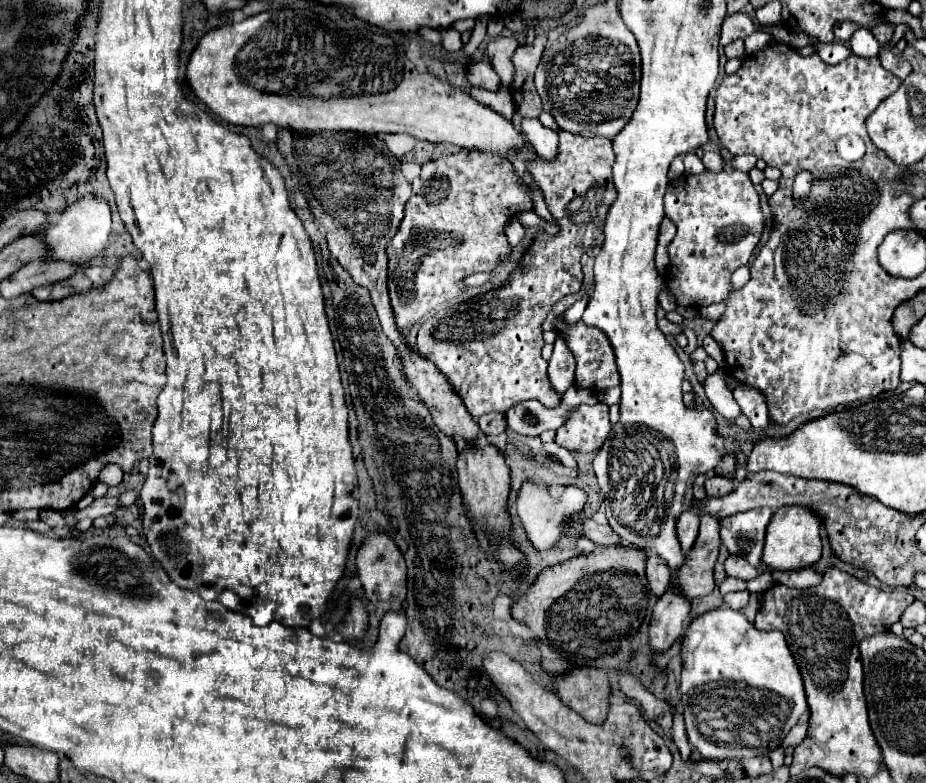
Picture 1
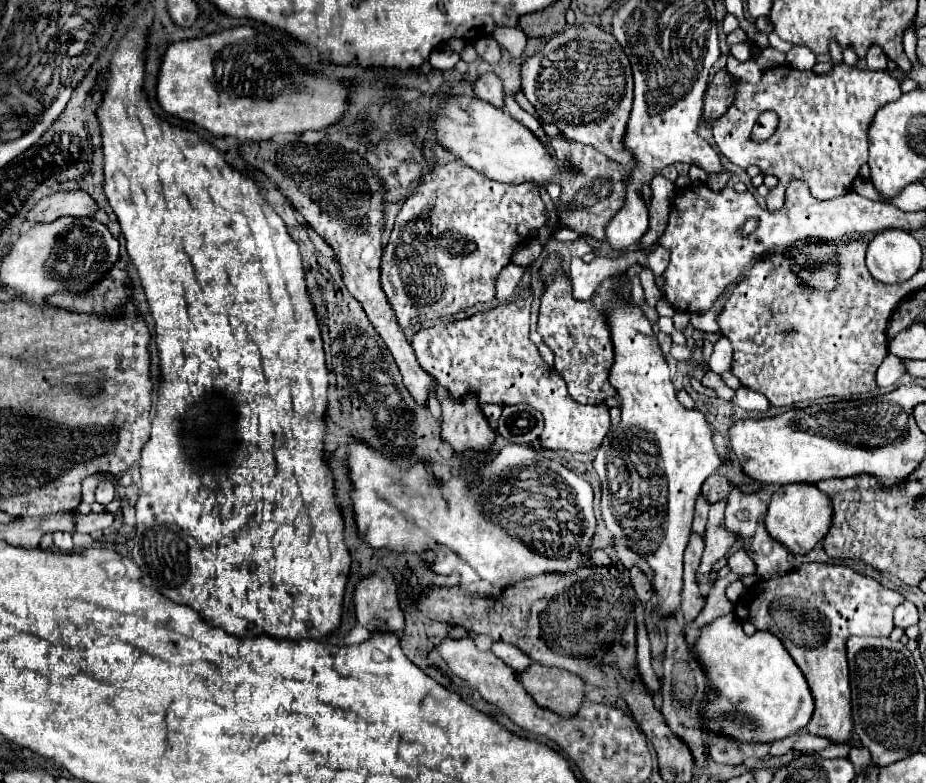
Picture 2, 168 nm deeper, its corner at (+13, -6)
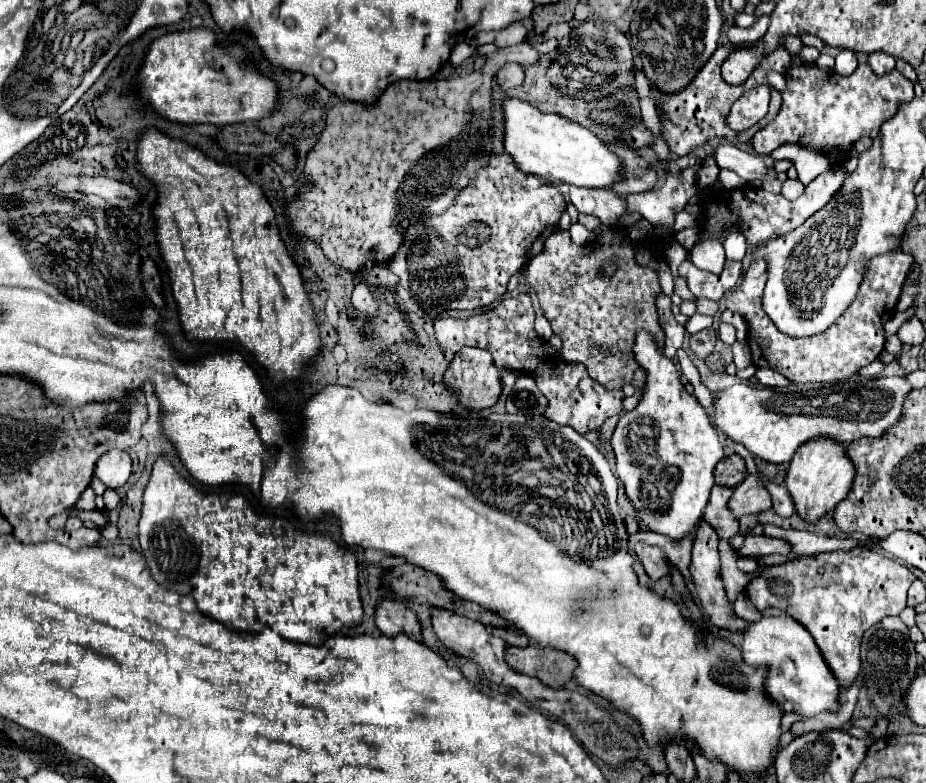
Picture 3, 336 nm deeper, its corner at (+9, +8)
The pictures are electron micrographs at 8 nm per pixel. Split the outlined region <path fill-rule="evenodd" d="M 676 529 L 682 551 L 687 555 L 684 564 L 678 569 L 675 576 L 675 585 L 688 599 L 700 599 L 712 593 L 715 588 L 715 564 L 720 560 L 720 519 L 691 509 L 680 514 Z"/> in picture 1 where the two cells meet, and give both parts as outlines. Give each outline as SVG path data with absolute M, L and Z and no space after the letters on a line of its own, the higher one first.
M696 509L682 512L677 520L677 535L682 551L685 553L690 553L694 548L697 533L699 533L700 529L700 520L700 512Z
M700 513L700 529L694 548L675 576L675 585L688 599L700 599L715 588L715 564L720 560L720 519Z

